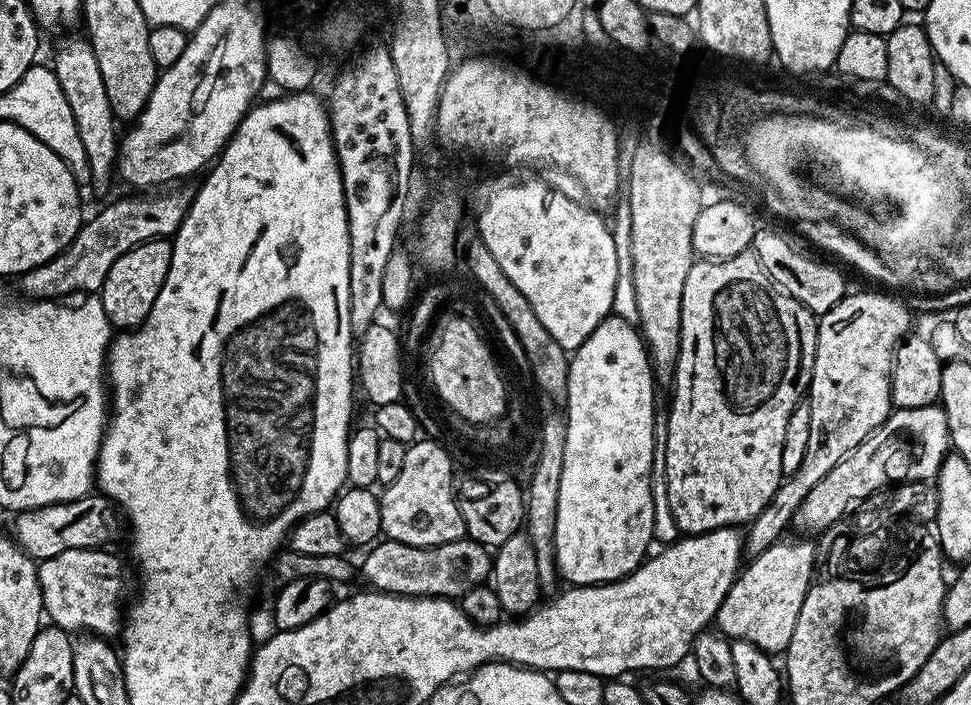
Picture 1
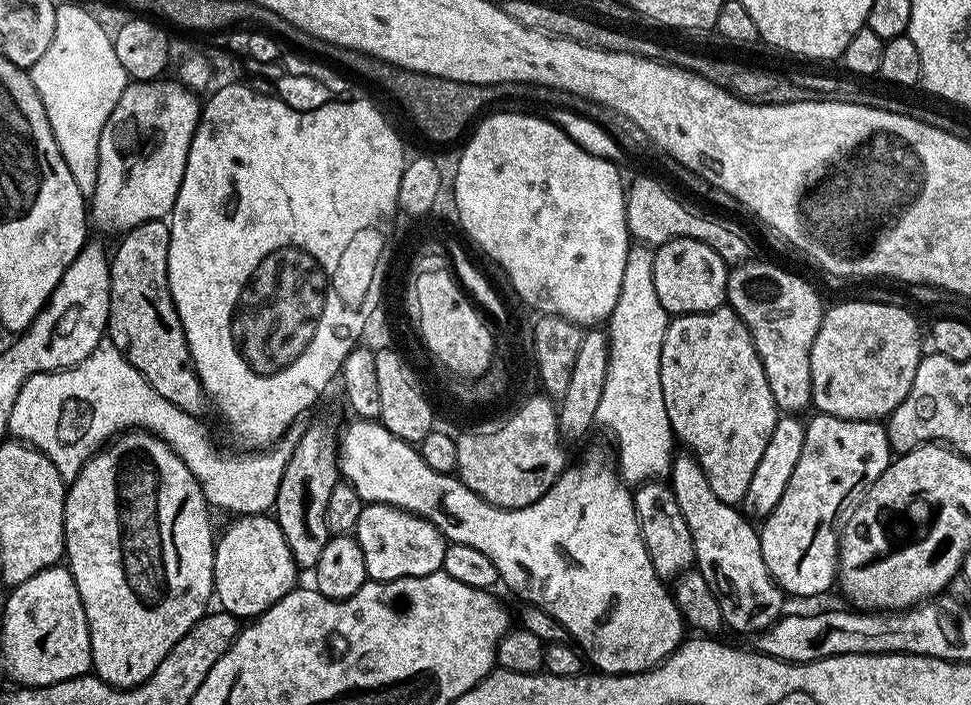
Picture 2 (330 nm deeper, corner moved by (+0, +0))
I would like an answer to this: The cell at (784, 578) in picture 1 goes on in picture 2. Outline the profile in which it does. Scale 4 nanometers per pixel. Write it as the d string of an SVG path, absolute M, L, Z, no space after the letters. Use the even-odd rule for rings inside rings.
M823 414L813 417L806 424L806 442L802 442L798 466L794 466L794 474L790 474L790 482L786 482L786 490L782 490L782 498L778 498L778 506L774 506L769 516L763 517L758 528L762 558L766 558L766 566L781 592L789 597L820 596L834 588L838 580L838 532L832 529L836 524L836 511L859 484L870 486L883 476L890 463L888 430L883 423L843 420Z

